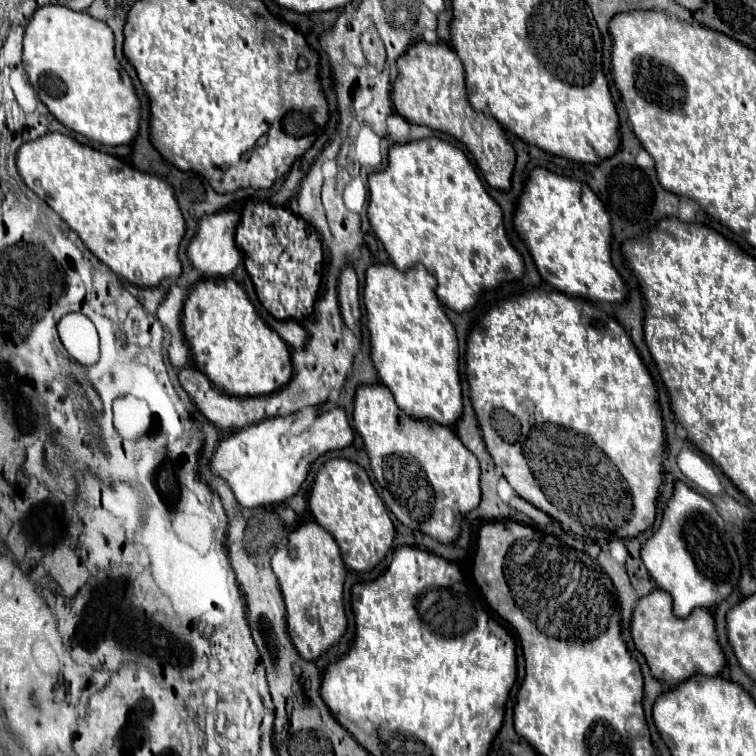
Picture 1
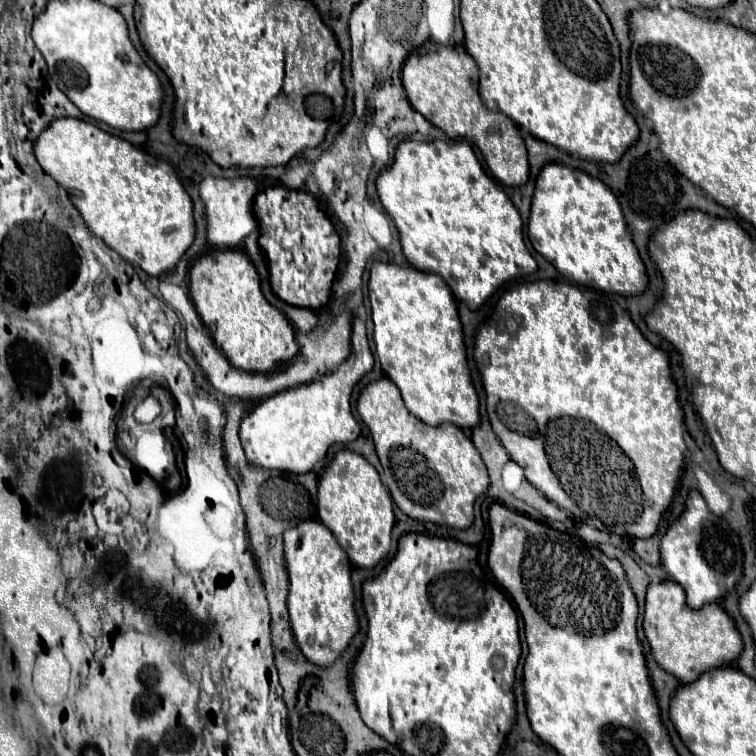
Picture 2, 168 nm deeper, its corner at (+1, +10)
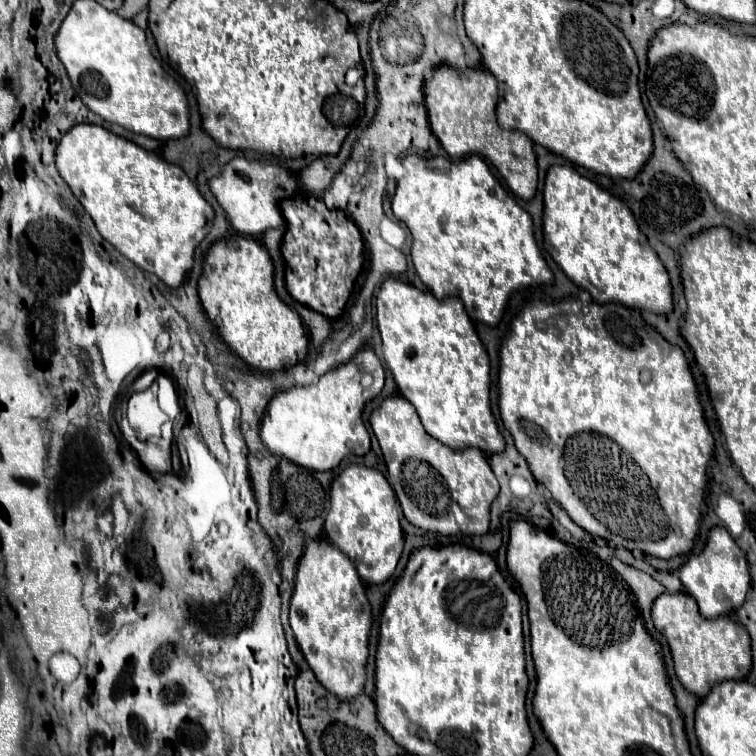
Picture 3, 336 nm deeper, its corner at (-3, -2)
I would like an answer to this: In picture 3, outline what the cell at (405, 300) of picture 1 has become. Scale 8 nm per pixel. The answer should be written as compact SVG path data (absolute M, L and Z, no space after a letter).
M388 278L382 282L376 296L376 322L382 336L386 366L390 368L400 394L416 408L424 430L452 448L476 446L484 452L502 452L504 438L500 436L490 410L490 362L462 300L456 296L438 300L432 292Z

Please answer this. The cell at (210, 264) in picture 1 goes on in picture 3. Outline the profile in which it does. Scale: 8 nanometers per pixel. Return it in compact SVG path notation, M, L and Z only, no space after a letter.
M244 156L234 158L224 168L224 172L212 180L212 194L222 206L230 230L238 236L250 236L250 238L260 238L266 230L282 228L284 220L282 214L278 212L278 204L280 200L292 196L294 192L296 192L296 178L288 170L276 164L246 160Z

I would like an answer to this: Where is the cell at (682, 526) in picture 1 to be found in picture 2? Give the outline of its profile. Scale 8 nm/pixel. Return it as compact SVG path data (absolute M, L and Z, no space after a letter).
M698 492L690 494L682 518L670 524L666 536L662 538L660 550L662 566L668 576L686 590L686 604L692 610L724 598L730 590L734 590L738 578L742 576L742 548L738 534L730 526L726 534L724 518L710 512Z

